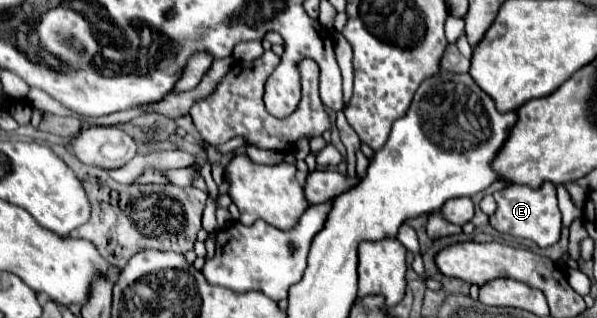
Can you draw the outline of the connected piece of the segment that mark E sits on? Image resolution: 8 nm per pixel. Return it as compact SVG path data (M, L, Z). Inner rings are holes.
M544 182L540 188L530 188L530 186L522 186L522 184L512 184L500 192L494 192L494 198L496 198L496 212L490 216L490 226L498 232L506 232L506 234L512 234L512 236L518 236L518 238L528 238L532 242L536 242L540 248L548 248L552 244L558 242L560 238L560 210L558 210L558 202L556 202L556 188L552 182Z

